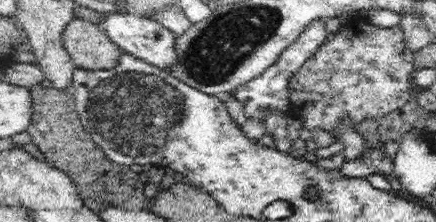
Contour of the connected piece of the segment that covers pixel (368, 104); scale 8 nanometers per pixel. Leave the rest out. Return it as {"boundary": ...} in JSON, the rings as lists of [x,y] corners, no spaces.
{"boundary":[[[358,17],[350,19],[349,23],[345,26],[342,33],[337,32],[335,38],[332,41],[325,41],[324,44],[317,50],[317,53],[307,62],[304,63],[304,66],[299,69],[291,78],[288,88],[289,98],[291,104],[301,108],[301,114],[304,125],[309,129],[323,128],[325,131],[333,134],[333,137],[337,136],[335,129],[339,124],[339,121],[342,117],[349,117],[356,124],[356,129],[362,121],[365,121],[366,118],[373,117],[378,122],[381,121],[381,118],[386,114],[389,114],[391,111],[399,110],[405,102],[407,102],[407,76],[411,72],[412,63],[414,62],[414,54],[408,52],[404,44],[404,31],[400,27],[395,28],[378,28],[373,24],[370,24],[366,21],[361,21]]]}

